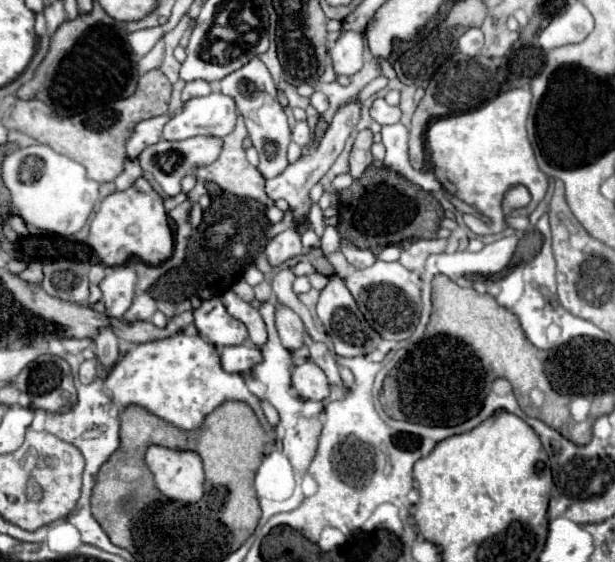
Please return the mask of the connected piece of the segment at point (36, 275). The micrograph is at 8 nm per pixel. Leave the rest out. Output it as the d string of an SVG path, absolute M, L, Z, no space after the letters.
M31 263L19 277L25 279L25 281L29 281L29 283L41 283L41 279L43 279L41 263Z

